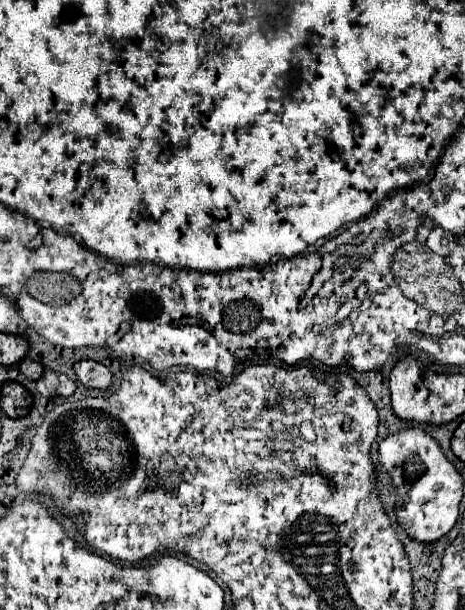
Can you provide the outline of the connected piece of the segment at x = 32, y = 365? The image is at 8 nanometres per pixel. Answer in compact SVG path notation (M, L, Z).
M24 359L24 361L20 363L20 371L22 371L22 373L28 377L28 379L36 381L36 379L40 379L40 377L42 377L42 373L44 373L44 367L42 367L40 363L36 363L36 361Z

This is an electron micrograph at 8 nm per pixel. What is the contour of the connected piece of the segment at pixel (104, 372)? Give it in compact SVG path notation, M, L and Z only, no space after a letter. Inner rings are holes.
M78 361L74 365L74 371L78 375L78 379L92 389L110 389L112 385L112 373L106 365L98 363L98 361Z

